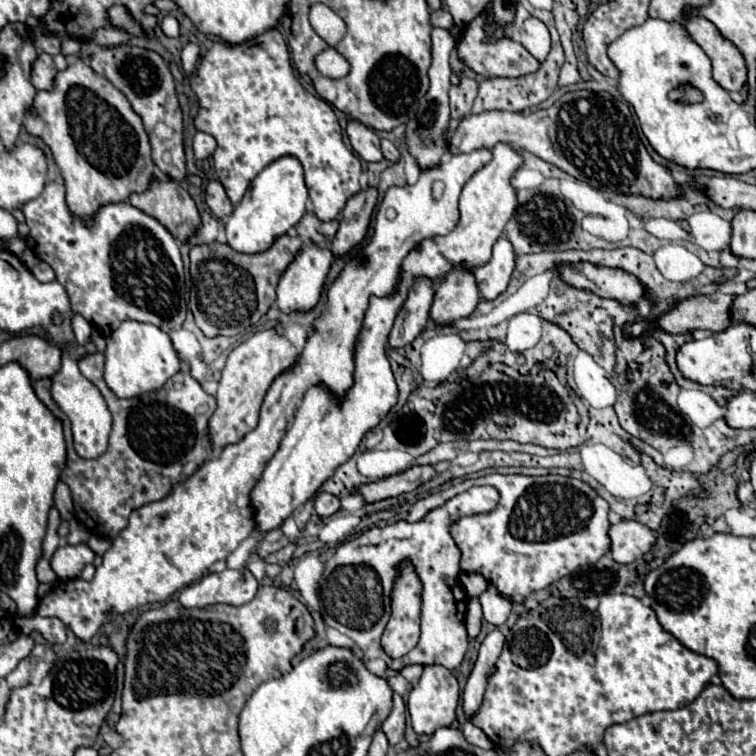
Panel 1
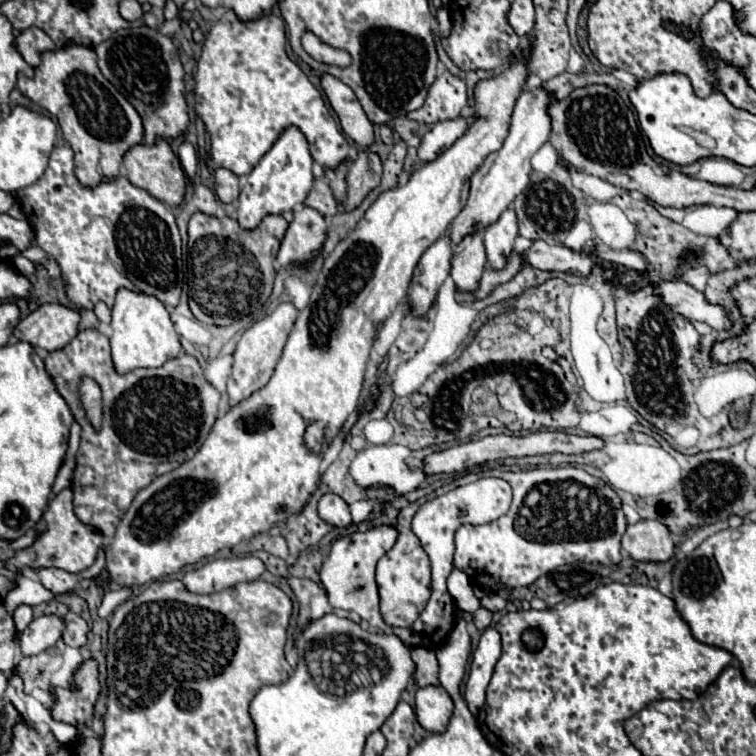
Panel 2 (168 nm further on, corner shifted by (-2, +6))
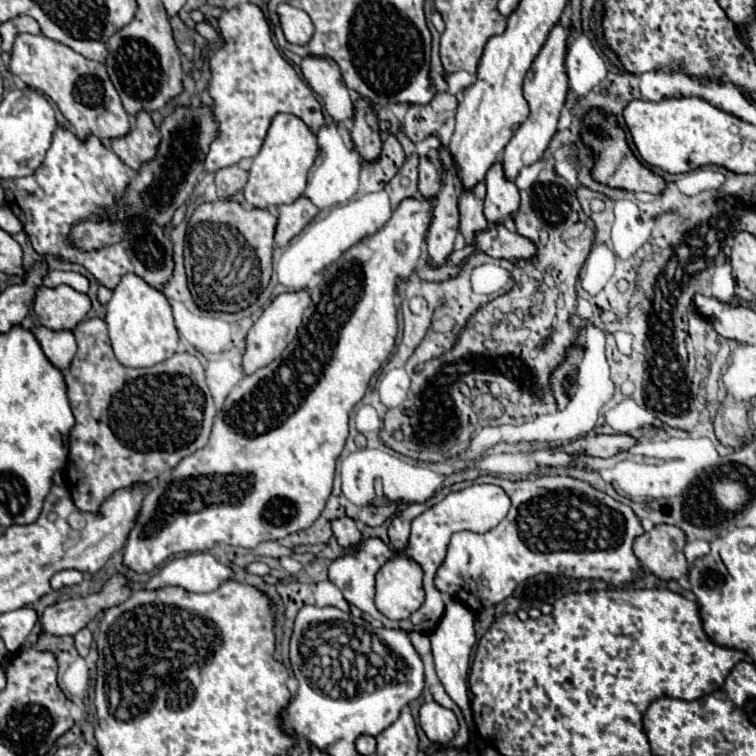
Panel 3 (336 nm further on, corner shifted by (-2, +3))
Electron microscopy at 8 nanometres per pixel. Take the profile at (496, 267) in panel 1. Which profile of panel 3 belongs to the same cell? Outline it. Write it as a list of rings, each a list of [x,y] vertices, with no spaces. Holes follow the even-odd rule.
[[[493,165],[485,177],[487,197],[485,197],[485,219],[489,225],[501,225],[507,219],[515,219],[519,211],[519,191],[513,181],[501,177],[501,165]]]

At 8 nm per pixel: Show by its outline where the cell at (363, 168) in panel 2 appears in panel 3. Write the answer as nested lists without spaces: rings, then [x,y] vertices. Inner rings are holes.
[[[361,99],[355,107],[351,139],[363,163],[375,163],[381,157],[383,141],[381,141],[381,133],[377,125],[377,115],[373,109],[369,109],[369,103],[365,99]]]

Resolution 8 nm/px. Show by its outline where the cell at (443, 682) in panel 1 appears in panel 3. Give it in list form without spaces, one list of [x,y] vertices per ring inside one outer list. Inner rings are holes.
[[[425,701],[421,705],[419,725],[433,743],[449,743],[459,731],[459,721],[455,713],[435,701]]]

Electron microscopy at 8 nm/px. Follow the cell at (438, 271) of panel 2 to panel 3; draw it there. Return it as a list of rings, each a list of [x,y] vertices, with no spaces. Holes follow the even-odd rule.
[[[445,169],[443,187],[437,195],[435,215],[427,237],[427,263],[431,267],[443,267],[447,257],[453,253],[453,243],[459,231],[459,207],[457,189],[453,181],[453,171]]]

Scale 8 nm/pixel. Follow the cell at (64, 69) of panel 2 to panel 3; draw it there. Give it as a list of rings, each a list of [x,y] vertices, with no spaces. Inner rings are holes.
[[[23,33],[15,39],[9,69],[25,83],[25,87],[41,91],[53,99],[81,141],[95,135],[107,143],[109,139],[125,137],[131,131],[129,115],[125,113],[119,93],[115,91],[103,63],[89,61],[73,49],[47,39],[45,35]]]

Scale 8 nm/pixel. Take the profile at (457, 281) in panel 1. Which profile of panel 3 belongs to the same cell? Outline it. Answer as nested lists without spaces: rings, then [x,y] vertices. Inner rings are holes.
[[[479,183],[473,191],[465,191],[459,197],[459,213],[461,213],[459,231],[467,245],[475,245],[475,235],[487,229],[481,193],[485,193],[485,183]]]

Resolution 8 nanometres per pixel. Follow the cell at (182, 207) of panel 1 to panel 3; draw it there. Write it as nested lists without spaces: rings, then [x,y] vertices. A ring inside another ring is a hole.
[[[141,111],[135,119],[135,127],[121,139],[111,139],[113,153],[133,171],[139,171],[141,165],[153,161],[161,143],[159,129],[153,125],[151,115]]]

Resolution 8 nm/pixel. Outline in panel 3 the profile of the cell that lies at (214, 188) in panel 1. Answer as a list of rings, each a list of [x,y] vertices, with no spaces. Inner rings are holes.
[[[237,165],[219,169],[219,171],[215,173],[215,185],[217,185],[217,193],[219,193],[219,197],[229,199],[229,197],[237,195],[237,193],[245,187],[247,177],[249,177],[247,171],[243,171],[243,169],[237,167]]]

